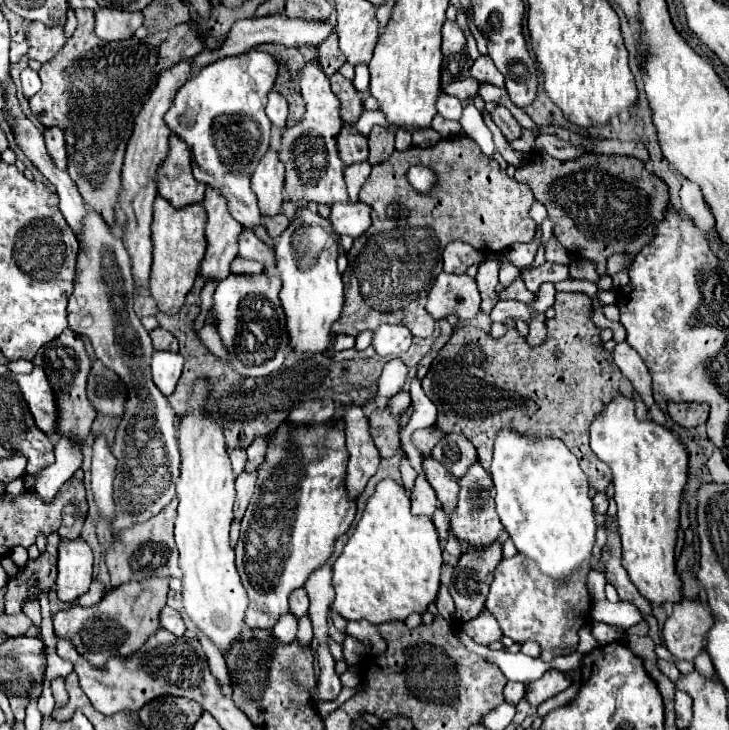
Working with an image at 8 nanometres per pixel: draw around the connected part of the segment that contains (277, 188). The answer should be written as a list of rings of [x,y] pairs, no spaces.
[[[269,148],[251,176],[251,188],[257,194],[261,214],[265,216],[275,216],[281,212],[283,172],[285,164],[281,164],[277,150]]]

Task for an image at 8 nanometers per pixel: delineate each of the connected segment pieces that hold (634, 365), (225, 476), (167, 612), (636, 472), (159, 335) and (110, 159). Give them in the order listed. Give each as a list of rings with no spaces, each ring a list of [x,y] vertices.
[[[619,342],[613,348],[613,358],[615,364],[621,368],[623,376],[627,376],[631,380],[631,384],[635,386],[635,390],[639,392],[639,396],[643,398],[645,406],[649,408],[653,404],[653,396],[651,396],[651,376],[647,366],[643,364],[641,356],[627,344],[627,342]]]
[[[199,380],[189,400],[189,412],[179,424],[181,478],[177,482],[179,512],[175,520],[175,542],[179,550],[179,568],[183,570],[183,608],[195,628],[227,656],[245,630],[247,592],[235,570],[235,552],[229,542],[235,474],[231,470],[221,428],[203,414],[205,392],[207,386]]]
[[[165,606],[165,608],[161,610],[161,626],[163,626],[165,630],[173,632],[175,636],[183,636],[183,632],[185,632],[185,624],[183,624],[181,614],[179,614],[177,610],[169,608],[169,606]]]
[[[617,394],[591,422],[591,450],[599,460],[603,460],[611,468],[617,516],[619,516],[619,536],[623,546],[623,568],[629,572],[629,578],[637,586],[637,590],[655,604],[663,604],[667,600],[681,602],[681,580],[675,574],[675,540],[679,526],[679,504],[681,492],[687,482],[687,450],[679,442],[679,438],[667,430],[665,426],[645,418],[635,418],[633,400]]]
[[[155,328],[149,334],[151,334],[151,340],[153,340],[153,348],[155,350],[177,352],[177,340],[175,340],[175,336],[171,332],[167,332],[163,328]]]
[[[77,8],[75,16],[79,22],[77,30],[59,54],[39,70],[43,86],[29,98],[29,104],[45,128],[59,126],[67,132],[67,150],[71,156],[67,170],[83,200],[113,226],[121,188],[121,164],[133,120],[155,88],[159,72],[179,60],[197,56],[203,50],[203,38],[191,22],[185,22],[173,30],[145,36],[143,40],[105,42],[93,32],[93,10]]]

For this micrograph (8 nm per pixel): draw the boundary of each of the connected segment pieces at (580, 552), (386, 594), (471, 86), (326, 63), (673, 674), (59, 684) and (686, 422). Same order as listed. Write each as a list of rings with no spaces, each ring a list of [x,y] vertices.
[[[501,430],[489,472],[497,490],[497,514],[517,552],[531,558],[557,586],[567,586],[571,576],[591,562],[597,530],[587,476],[573,452],[557,438],[531,442],[513,430]]]
[[[385,478],[367,500],[353,536],[333,564],[337,594],[331,608],[345,620],[365,618],[371,624],[405,620],[413,612],[425,612],[435,600],[441,564],[441,546],[433,522],[425,516],[413,516],[405,488]]]
[[[465,78],[465,80],[455,80],[451,84],[443,86],[443,92],[449,96],[455,96],[459,100],[471,100],[475,98],[479,88],[479,82],[475,78]]]
[[[331,34],[319,48],[317,48],[317,52],[319,52],[319,64],[321,64],[321,68],[323,68],[323,72],[327,74],[327,76],[331,76],[333,72],[337,72],[341,66],[343,66],[343,62],[345,62],[345,56],[341,54],[341,50],[339,50],[339,46],[337,46],[337,34]]]
[[[658,660],[658,667],[663,674],[670,678],[673,682],[676,682],[681,676],[680,671],[678,670],[674,662],[667,662],[665,660]]]
[[[57,676],[57,678],[51,680],[51,688],[53,688],[53,694],[55,694],[57,704],[65,704],[67,692],[65,692],[65,684],[63,684],[63,678],[61,676]]]
[[[667,402],[667,414],[685,428],[695,428],[705,424],[709,416],[709,404],[689,404],[689,402]]]

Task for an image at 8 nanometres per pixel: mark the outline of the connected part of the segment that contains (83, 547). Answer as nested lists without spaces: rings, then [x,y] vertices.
[[[81,536],[71,540],[63,538],[59,544],[59,574],[57,596],[63,602],[77,600],[89,590],[93,580],[93,550]]]

